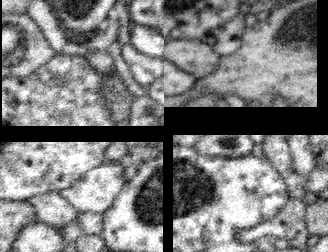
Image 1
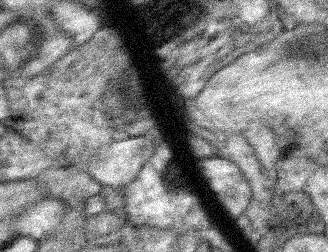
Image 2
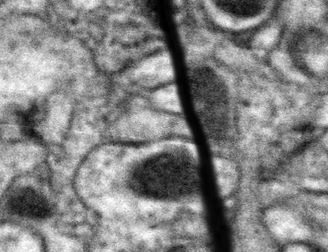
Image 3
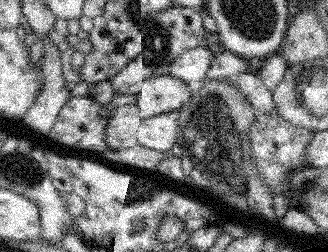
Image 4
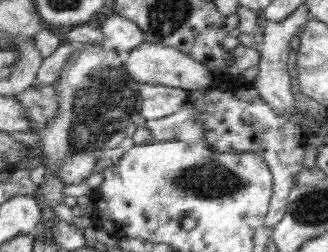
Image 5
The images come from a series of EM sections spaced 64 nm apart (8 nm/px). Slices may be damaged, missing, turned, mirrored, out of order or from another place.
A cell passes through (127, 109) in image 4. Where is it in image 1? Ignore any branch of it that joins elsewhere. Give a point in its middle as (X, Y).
(232, 140)

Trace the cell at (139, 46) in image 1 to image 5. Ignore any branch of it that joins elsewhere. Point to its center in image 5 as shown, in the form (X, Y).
(124, 36)

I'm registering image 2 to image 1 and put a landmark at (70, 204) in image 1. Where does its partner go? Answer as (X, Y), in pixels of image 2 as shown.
(93, 178)

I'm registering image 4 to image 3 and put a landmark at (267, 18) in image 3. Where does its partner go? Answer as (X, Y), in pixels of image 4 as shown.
(275, 45)

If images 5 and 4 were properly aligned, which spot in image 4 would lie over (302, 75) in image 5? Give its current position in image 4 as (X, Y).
(20, 88)

